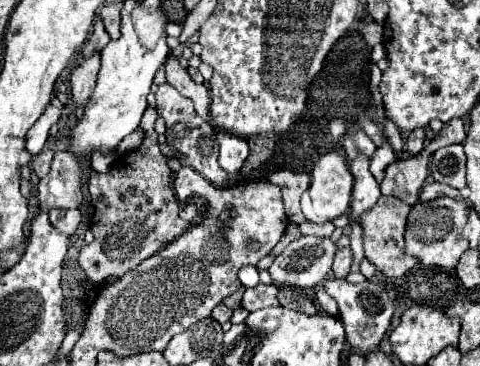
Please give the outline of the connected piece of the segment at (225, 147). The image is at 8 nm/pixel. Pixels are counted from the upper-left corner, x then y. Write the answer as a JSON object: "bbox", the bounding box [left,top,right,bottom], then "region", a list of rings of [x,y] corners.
{"bbox":[216,131,248,173],"region":[[[220,131],[216,135],[216,139],[218,139],[218,145],[220,145],[220,157],[218,157],[220,167],[228,173],[238,171],[248,157],[246,139],[238,137],[238,135],[232,135],[232,133],[226,133],[226,131]]]}

